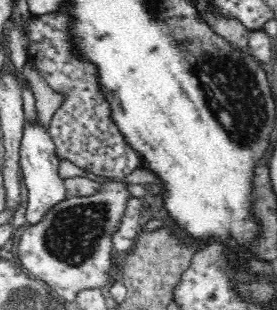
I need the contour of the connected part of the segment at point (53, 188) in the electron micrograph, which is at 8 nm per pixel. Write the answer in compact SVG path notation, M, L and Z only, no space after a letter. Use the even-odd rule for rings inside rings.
M27 121L24 126L24 134L20 146L19 165L26 188L28 189L28 208L19 218L21 221L28 221L30 224L38 224L46 216L50 208L64 202L68 197L66 185L59 173L59 158L55 144L46 127L39 122L38 125L31 125Z

